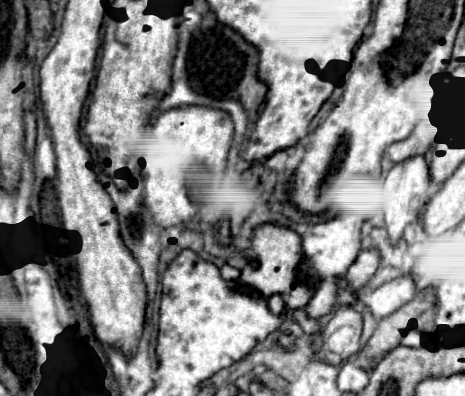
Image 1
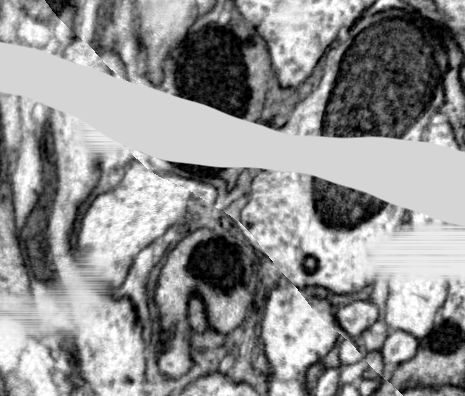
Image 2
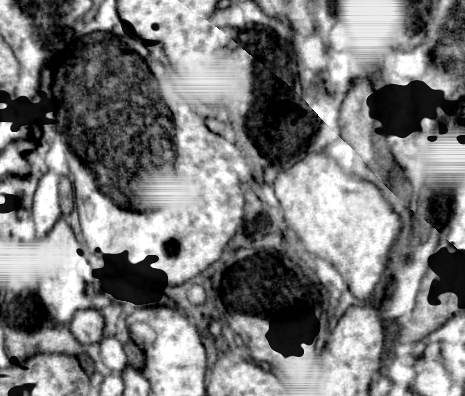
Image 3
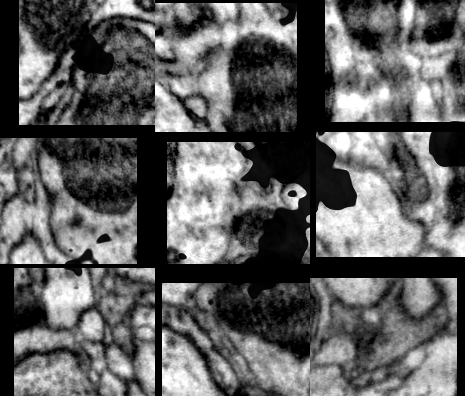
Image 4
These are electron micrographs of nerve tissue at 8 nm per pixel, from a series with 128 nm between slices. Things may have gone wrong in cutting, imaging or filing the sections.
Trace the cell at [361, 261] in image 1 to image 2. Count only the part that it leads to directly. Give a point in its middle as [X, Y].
[354, 318]

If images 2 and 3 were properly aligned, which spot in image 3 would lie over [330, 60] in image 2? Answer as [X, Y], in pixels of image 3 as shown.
[160, 81]

